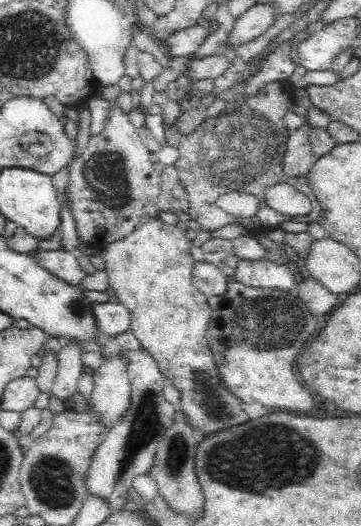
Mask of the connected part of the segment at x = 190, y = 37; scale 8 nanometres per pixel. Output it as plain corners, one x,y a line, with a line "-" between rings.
217,21
204,22
186,27
175,33
167,41
166,51
170,57
187,57
192,55
205,43
209,35
216,34
221,29
221,23

